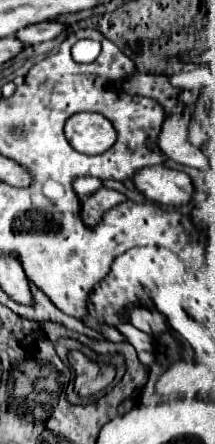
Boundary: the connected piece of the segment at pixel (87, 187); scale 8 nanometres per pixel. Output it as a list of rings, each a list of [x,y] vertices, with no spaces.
[[[82,176],[82,178],[76,178],[72,182],[72,188],[78,196],[84,196],[84,194],[92,194],[96,192],[98,188],[102,186],[102,182],[98,178],[90,178],[90,176]]]

